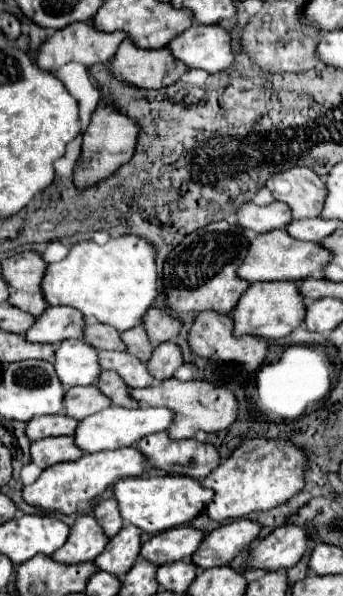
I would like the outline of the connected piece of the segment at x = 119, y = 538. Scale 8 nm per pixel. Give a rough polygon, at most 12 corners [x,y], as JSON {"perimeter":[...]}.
{"perimeter":[[123,527],[93,561],[123,577],[141,551],[141,531]]}

